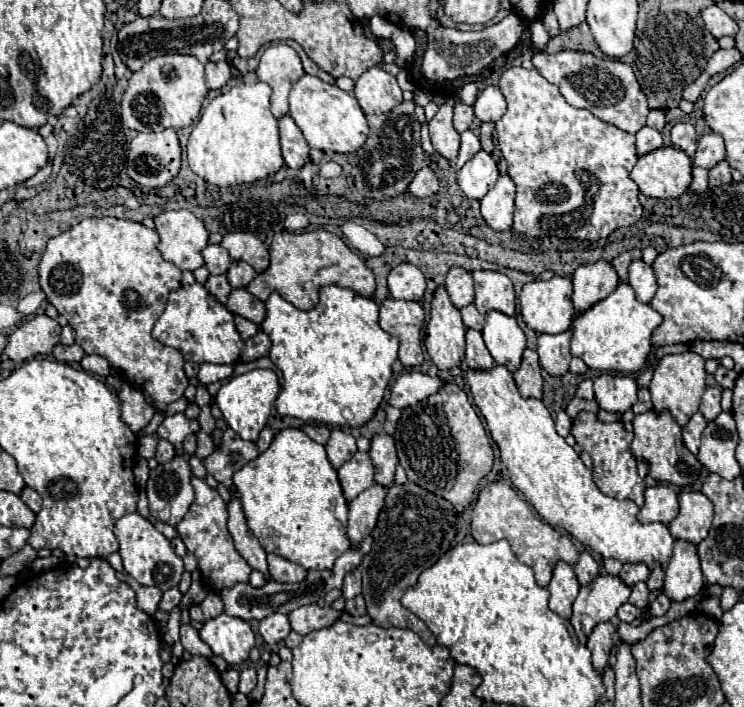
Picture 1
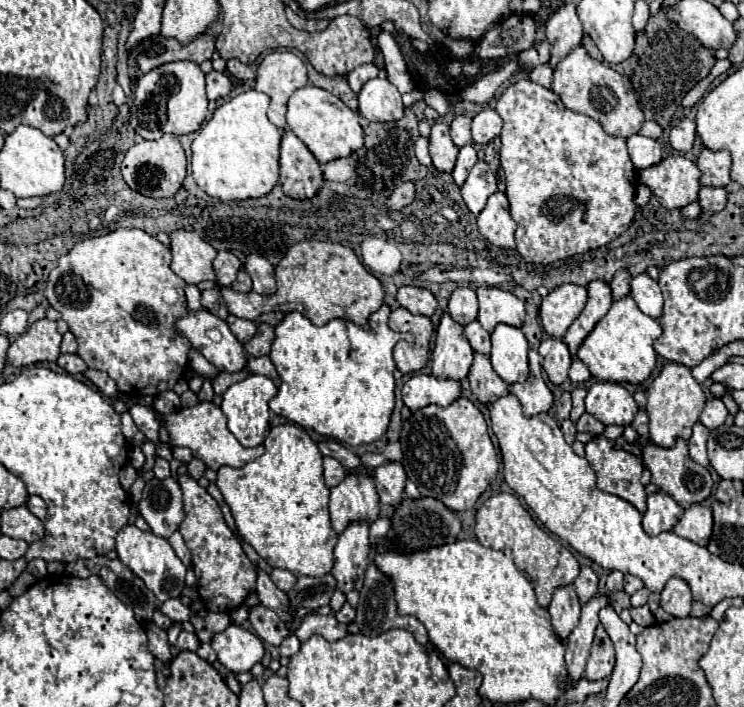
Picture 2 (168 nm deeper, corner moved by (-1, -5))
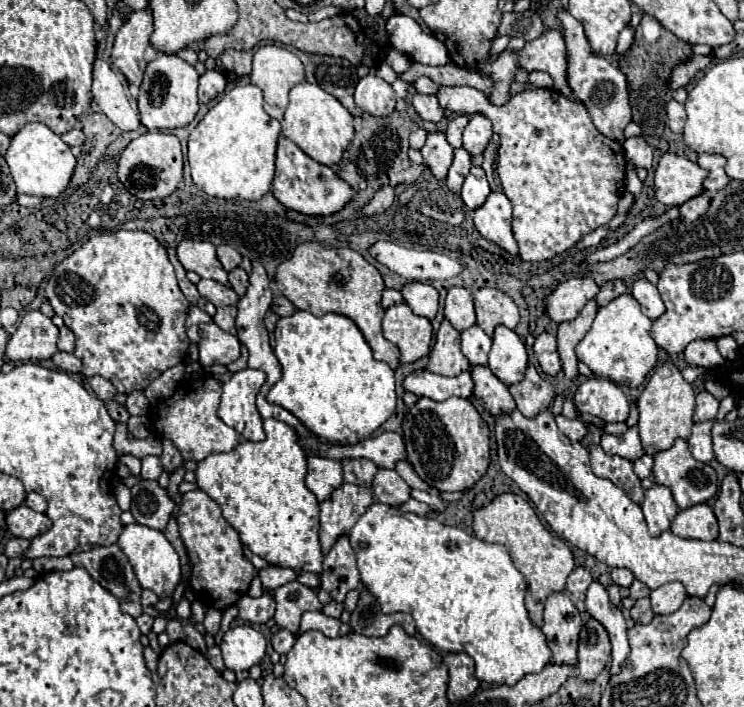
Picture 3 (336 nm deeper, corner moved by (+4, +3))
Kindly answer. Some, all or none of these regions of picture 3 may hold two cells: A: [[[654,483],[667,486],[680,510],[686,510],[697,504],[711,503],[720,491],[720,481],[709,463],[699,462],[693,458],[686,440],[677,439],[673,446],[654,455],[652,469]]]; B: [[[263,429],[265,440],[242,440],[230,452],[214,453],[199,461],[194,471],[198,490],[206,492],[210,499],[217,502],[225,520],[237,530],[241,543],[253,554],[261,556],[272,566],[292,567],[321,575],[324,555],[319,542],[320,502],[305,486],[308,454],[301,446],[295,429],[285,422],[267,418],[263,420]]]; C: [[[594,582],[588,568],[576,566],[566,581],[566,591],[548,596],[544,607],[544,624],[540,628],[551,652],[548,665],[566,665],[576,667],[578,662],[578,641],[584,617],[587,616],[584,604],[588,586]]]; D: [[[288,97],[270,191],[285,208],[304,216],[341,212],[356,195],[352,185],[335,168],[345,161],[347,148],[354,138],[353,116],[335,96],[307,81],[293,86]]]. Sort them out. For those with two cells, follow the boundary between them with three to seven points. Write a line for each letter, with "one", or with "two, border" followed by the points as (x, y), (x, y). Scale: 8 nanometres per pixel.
A: one
B: one
C: two, border (566, 590), (570, 601), (584, 616)
D: two, border (282, 136), (284, 135), (290, 139), (316, 161), (329, 166), (335, 166)

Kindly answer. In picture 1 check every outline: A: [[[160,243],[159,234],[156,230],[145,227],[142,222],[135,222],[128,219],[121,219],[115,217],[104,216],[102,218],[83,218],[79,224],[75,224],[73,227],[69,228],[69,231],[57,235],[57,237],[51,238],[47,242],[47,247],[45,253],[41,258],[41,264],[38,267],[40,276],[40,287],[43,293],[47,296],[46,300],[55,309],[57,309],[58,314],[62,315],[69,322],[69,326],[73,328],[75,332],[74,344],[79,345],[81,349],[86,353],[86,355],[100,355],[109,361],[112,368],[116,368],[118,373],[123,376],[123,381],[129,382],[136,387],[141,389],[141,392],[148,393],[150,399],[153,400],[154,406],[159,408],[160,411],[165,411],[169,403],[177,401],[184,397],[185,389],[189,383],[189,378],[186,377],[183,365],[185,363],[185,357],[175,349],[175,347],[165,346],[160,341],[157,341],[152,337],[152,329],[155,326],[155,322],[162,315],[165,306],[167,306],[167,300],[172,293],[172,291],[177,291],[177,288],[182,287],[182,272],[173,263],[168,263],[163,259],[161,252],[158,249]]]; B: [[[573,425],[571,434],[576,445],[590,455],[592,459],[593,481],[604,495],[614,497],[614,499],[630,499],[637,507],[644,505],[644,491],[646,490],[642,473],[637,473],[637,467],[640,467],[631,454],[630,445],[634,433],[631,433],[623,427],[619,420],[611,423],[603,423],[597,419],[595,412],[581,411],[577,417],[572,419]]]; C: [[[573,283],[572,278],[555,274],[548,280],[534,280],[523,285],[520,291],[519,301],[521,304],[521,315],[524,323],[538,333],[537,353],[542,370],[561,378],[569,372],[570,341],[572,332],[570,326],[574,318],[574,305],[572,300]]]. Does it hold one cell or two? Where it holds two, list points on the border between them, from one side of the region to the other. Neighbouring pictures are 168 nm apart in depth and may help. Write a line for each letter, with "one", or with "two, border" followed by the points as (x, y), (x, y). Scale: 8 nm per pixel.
A: one
B: one
C: two, border (569, 330), (563, 330), (554, 334), (546, 332), (538, 334)

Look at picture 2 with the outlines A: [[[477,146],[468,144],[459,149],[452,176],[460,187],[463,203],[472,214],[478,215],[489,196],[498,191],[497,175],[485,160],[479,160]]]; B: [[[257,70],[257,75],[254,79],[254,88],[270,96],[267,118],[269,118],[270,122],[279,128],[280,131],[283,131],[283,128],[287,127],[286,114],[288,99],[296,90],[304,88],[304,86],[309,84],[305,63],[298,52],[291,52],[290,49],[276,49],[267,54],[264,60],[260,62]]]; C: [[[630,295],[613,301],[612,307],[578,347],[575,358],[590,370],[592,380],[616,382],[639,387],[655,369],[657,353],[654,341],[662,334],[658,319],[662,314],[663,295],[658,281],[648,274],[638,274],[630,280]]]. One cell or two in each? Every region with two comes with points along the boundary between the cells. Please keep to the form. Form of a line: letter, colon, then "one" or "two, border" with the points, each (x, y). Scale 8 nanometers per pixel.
A: two, border (478, 159), (469, 170), (461, 187)
B: one
C: two, border (631, 295), (641, 311), (657, 319)

